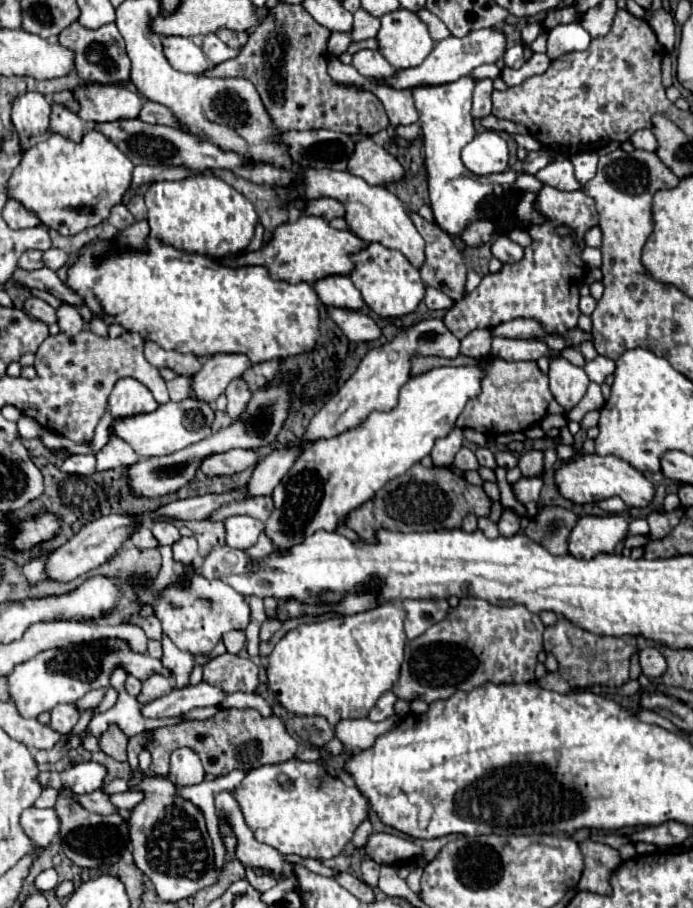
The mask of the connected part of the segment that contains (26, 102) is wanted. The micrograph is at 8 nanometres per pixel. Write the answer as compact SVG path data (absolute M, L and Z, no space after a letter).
M24 93L14 99L12 123L20 137L42 135L48 129L50 103L40 93Z

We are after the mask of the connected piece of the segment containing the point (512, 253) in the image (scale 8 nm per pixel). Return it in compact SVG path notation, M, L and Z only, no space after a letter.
M498 235L492 243L492 255L502 263L516 263L522 259L524 249L514 241L510 241L506 235Z

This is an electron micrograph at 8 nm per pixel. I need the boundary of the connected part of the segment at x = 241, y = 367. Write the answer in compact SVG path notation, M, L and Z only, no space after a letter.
M220 355L204 359L202 369L190 377L190 397L210 403L214 407L216 397L224 393L226 385L234 377L240 377L250 365L252 363L248 361L248 357L240 355Z

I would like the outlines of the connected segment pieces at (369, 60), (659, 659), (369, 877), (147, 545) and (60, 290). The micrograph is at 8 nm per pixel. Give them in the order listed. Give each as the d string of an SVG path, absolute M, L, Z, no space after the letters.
M360 49L358 53L352 55L352 67L358 69L360 75L364 77L390 77L392 73L396 73L396 69L392 69L392 65L388 65L388 61L384 61L380 51L372 51L372 49Z
M644 647L640 651L640 665L642 665L642 673L646 677L660 677L666 669L666 661L664 661L662 653L654 647Z
M372 859L362 861L362 877L368 885L374 887L378 883L378 873L380 873L380 865L376 861L372 861Z
M140 527L140 533L136 533L136 537L132 537L132 543L140 549L152 549L152 547L158 547L158 541L156 537L152 535L150 527Z
M48 267L36 269L32 273L20 273L20 269L18 269L14 273L14 279L22 281L28 287L34 287L34 289L40 289L40 291L48 291L50 295L54 295L56 299L60 299L60 301L64 301L68 305L74 305L74 307L82 307L84 305L84 299L76 291L68 289L66 285L62 285L58 275L52 269L48 269Z

